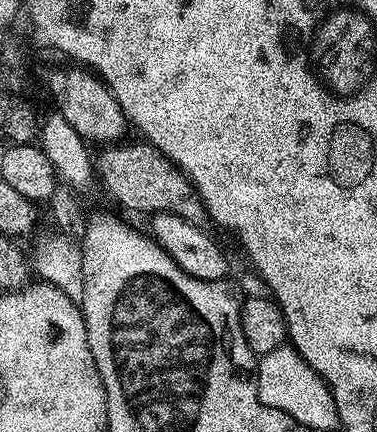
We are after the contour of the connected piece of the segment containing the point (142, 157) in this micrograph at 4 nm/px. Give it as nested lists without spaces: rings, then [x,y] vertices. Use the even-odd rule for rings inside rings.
[[[113,142],[95,156],[95,172],[99,184],[109,191],[109,196],[117,204],[130,208],[133,212],[174,212],[187,222],[201,224],[207,213],[201,205],[201,199],[193,185],[185,179],[181,169],[176,168],[158,148],[148,142],[129,144],[130,142]]]

